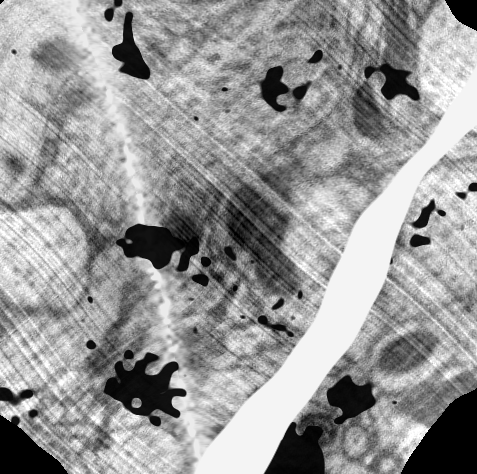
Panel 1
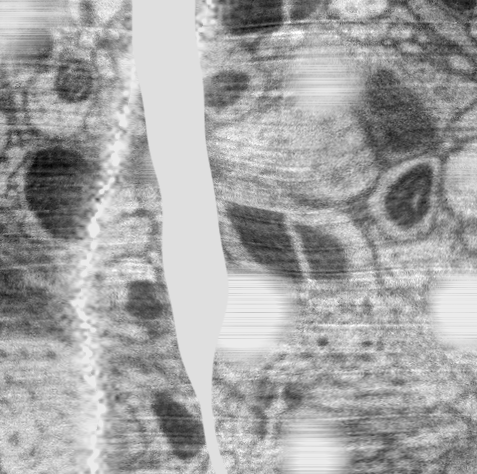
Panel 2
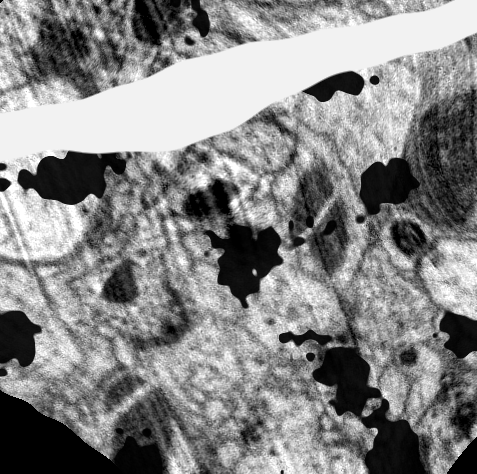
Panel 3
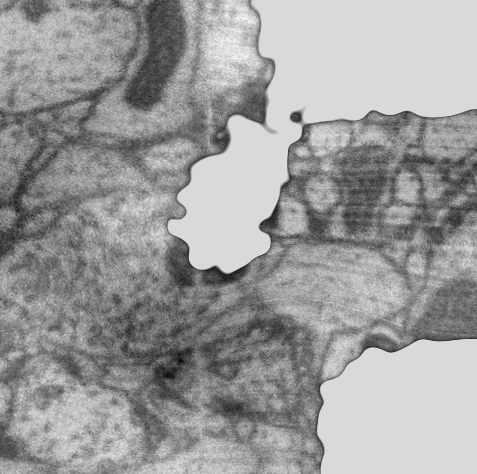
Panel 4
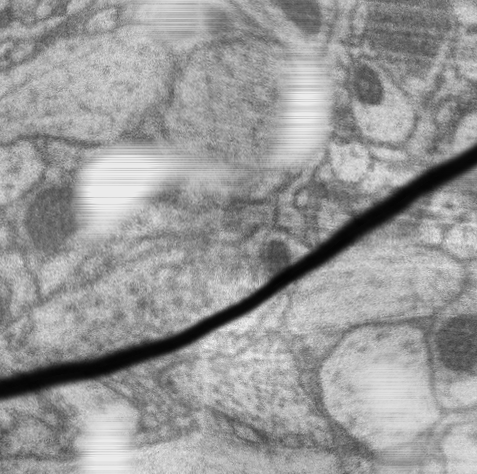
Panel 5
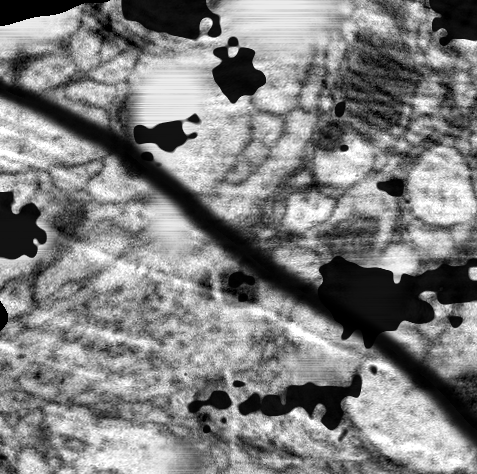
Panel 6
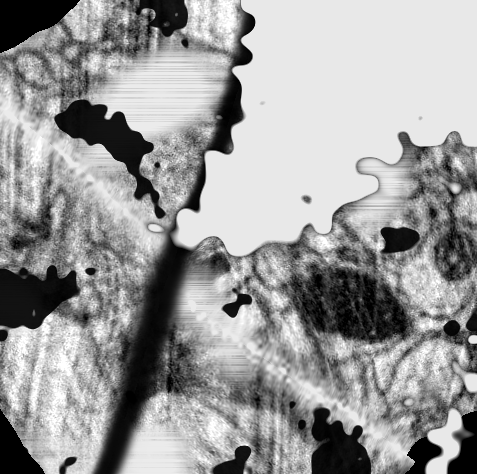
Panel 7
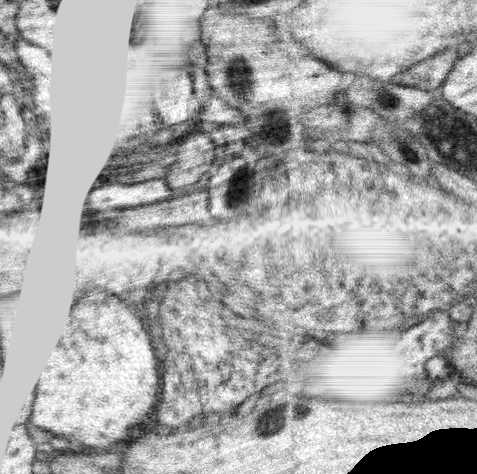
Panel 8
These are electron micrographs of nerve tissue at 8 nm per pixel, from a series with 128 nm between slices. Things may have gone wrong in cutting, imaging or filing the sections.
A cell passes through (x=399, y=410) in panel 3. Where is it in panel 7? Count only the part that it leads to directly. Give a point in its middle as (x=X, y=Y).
(x=118, y=66)

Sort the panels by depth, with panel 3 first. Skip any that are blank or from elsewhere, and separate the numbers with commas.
3, 2, 7, 1, 8, 5, 6, 4

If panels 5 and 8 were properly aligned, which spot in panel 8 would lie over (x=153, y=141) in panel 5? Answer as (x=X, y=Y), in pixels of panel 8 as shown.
(x=347, y=78)

